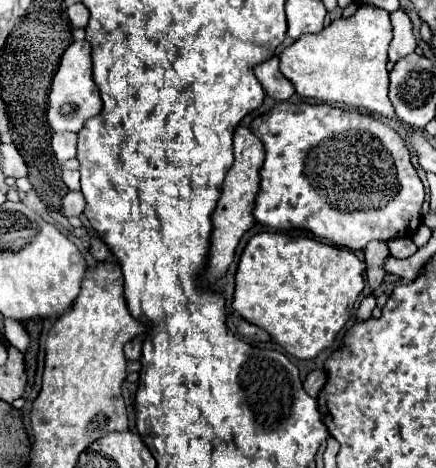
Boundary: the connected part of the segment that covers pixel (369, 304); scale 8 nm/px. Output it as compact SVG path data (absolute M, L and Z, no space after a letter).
M370 295L370 297L362 299L362 303L360 303L360 309L358 309L358 321L366 321L366 319L370 319L374 305L376 305L376 299L374 299L374 295Z

